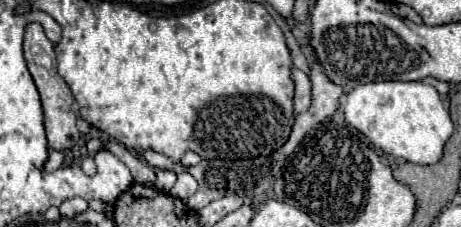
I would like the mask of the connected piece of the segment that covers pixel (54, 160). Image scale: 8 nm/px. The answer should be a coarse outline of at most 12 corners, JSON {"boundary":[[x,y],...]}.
{"boundary":[[50,150],[44,162],[46,172],[58,170],[64,154]]}

